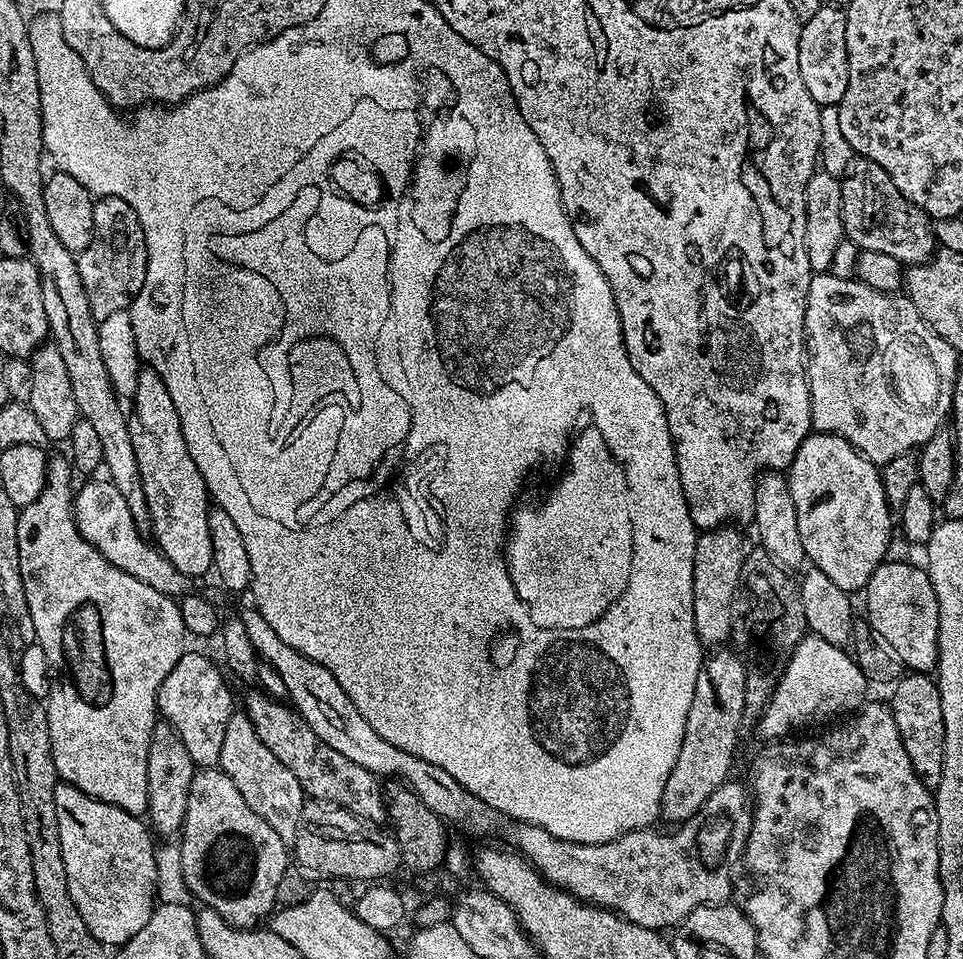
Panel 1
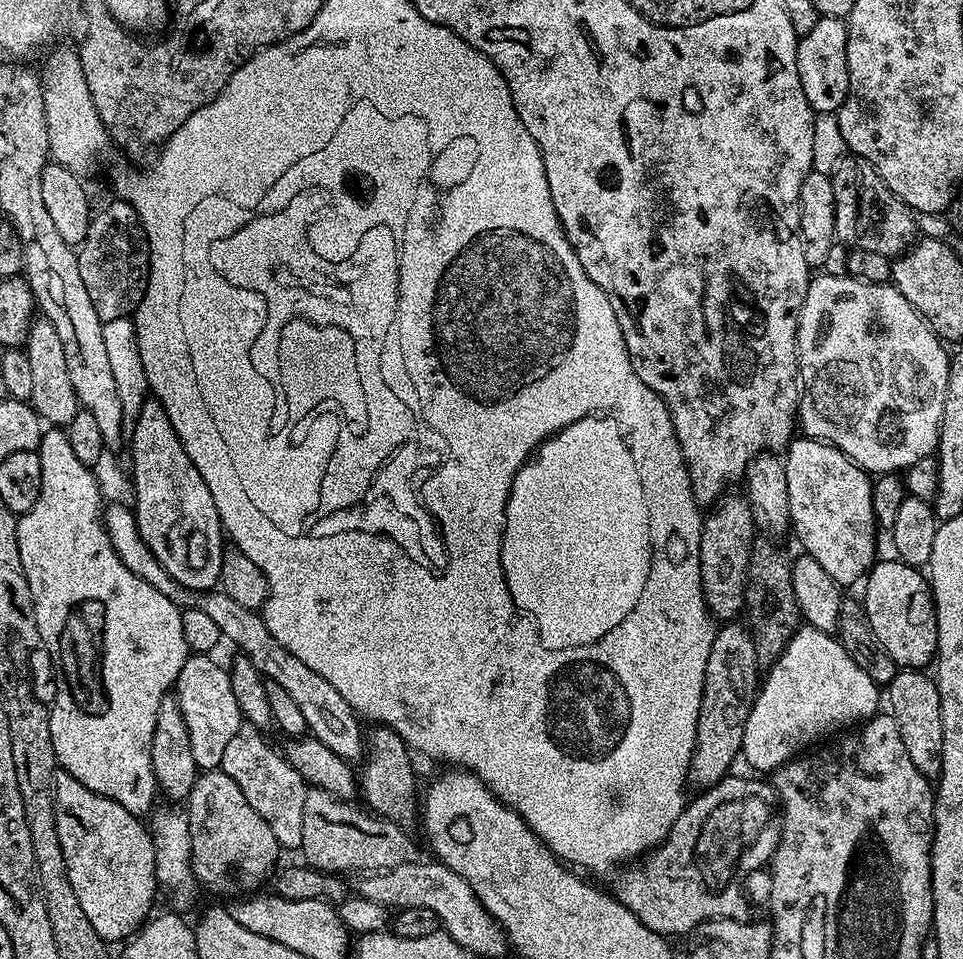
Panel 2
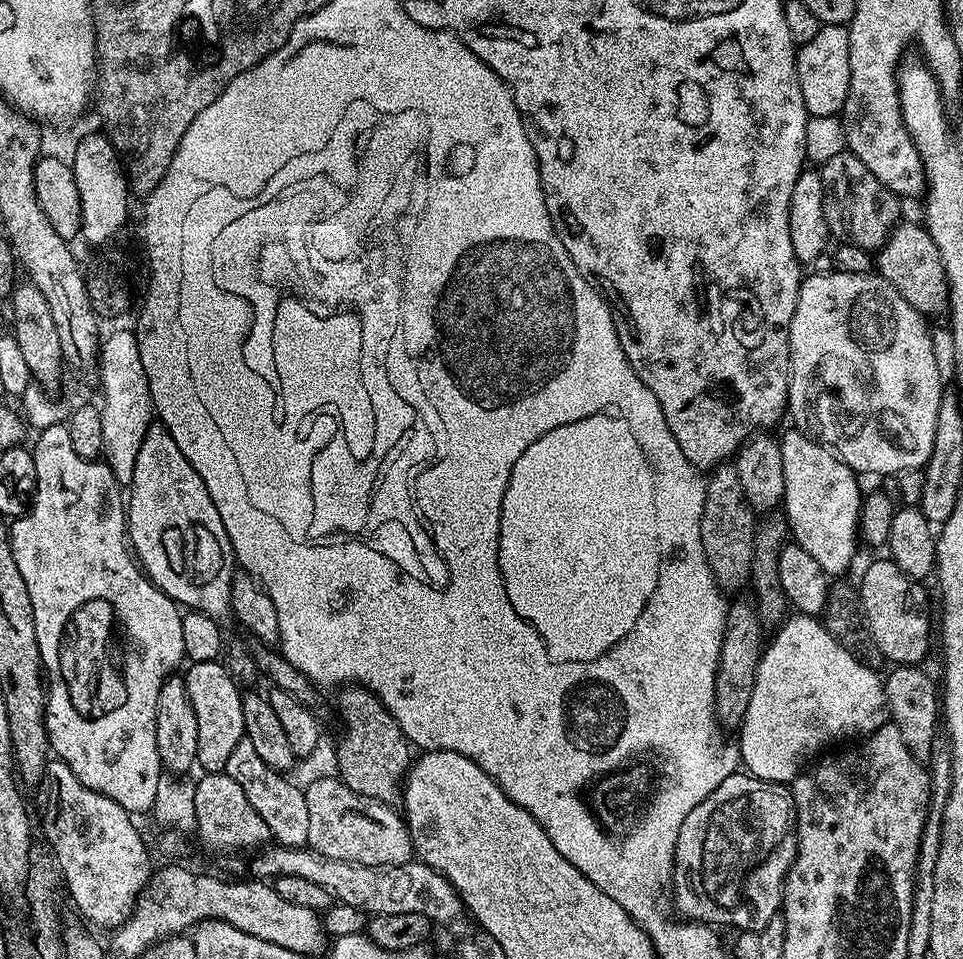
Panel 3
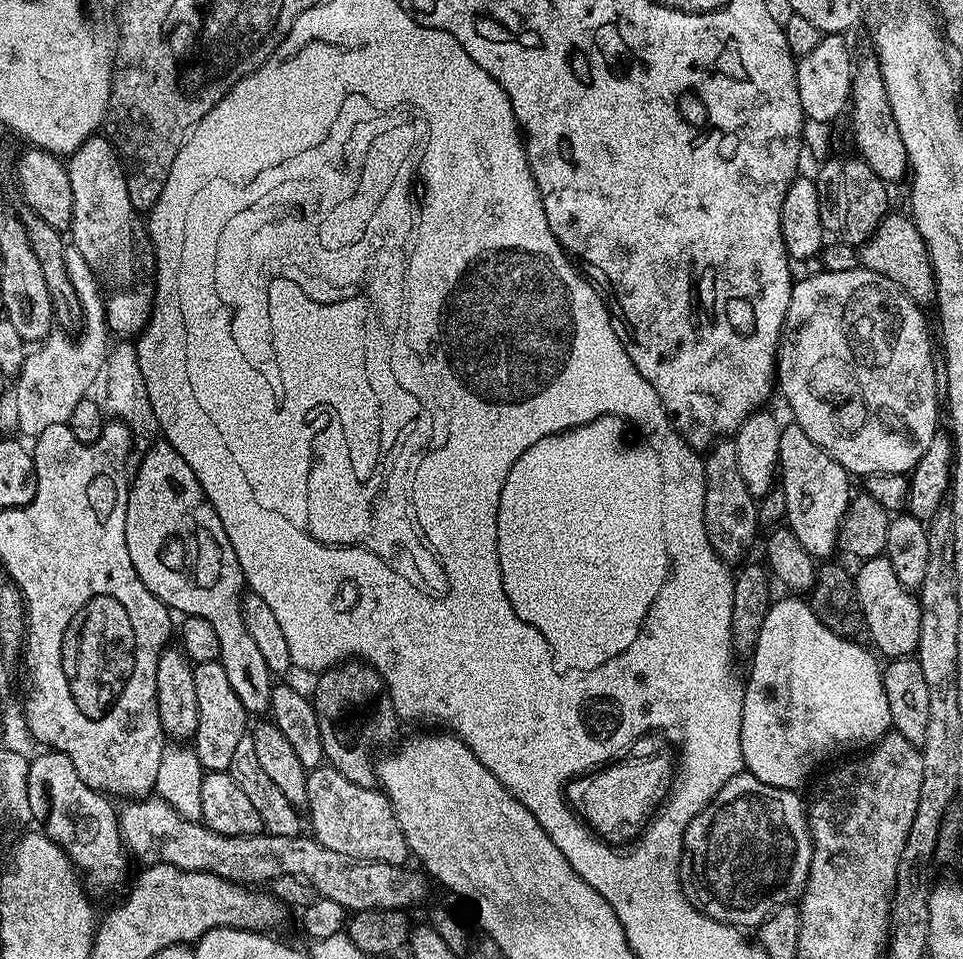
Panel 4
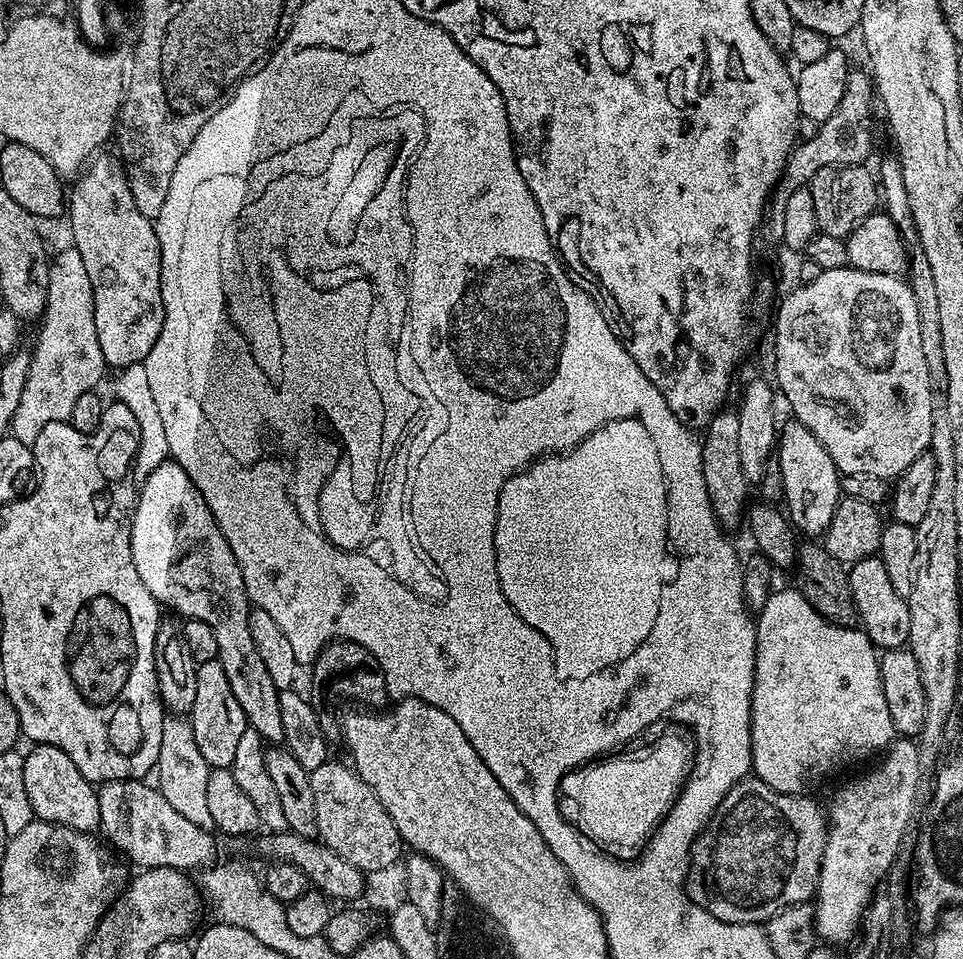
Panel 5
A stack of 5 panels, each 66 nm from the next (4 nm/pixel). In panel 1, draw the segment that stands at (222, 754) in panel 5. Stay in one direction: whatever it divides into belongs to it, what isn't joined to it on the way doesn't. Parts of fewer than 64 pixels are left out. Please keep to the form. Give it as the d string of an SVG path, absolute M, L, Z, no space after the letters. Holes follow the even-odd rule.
M185 650L178 658L174 670L166 674L156 695L159 715L175 730L178 738L182 738L197 769L219 765L222 738L226 738L226 726L234 711L232 692L228 689L229 681L225 673L221 672L216 669L216 664L210 657L203 656L200 652Z

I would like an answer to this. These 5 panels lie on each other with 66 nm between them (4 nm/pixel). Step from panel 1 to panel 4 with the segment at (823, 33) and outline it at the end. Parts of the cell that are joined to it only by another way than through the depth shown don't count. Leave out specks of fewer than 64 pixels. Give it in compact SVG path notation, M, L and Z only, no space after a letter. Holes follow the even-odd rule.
M821 35L818 46L810 54L799 57L796 62L796 81L798 82L798 102L802 102L805 120L832 124L840 115L845 115L852 99L852 73L854 56L848 49L843 35Z

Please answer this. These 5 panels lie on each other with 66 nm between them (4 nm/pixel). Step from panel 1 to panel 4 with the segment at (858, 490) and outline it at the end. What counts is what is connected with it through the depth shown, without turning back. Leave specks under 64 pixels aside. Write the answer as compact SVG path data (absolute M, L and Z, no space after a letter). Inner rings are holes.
M795 422L781 427L780 430L780 466L779 479L786 494L787 527L802 542L802 546L813 558L828 558L832 551L836 552L840 539L840 524L847 514L850 493L848 494L848 480L850 474L830 454L826 454L818 445L808 437Z

